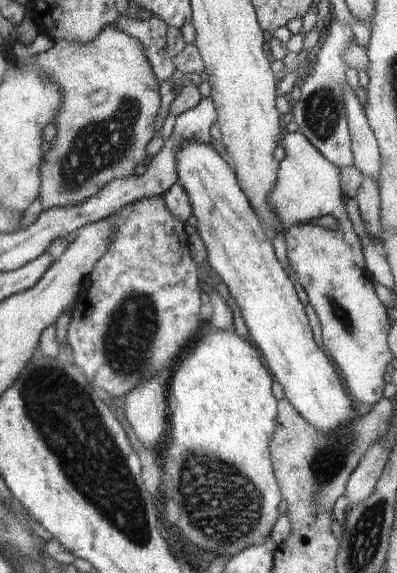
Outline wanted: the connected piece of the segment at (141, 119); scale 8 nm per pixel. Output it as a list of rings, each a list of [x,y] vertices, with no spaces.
[[[112,25],[103,28],[95,40],[87,44],[71,40],[56,42],[52,48],[35,56],[35,60],[39,64],[39,74],[55,82],[63,96],[59,110],[53,116],[56,138],[45,145],[44,158],[39,164],[41,188],[38,199],[43,210],[83,204],[85,200],[91,200],[91,196],[99,194],[108,182],[135,176],[135,169],[146,165],[151,157],[147,144],[155,136],[155,118],[161,107],[160,83],[151,70],[140,40]]]

